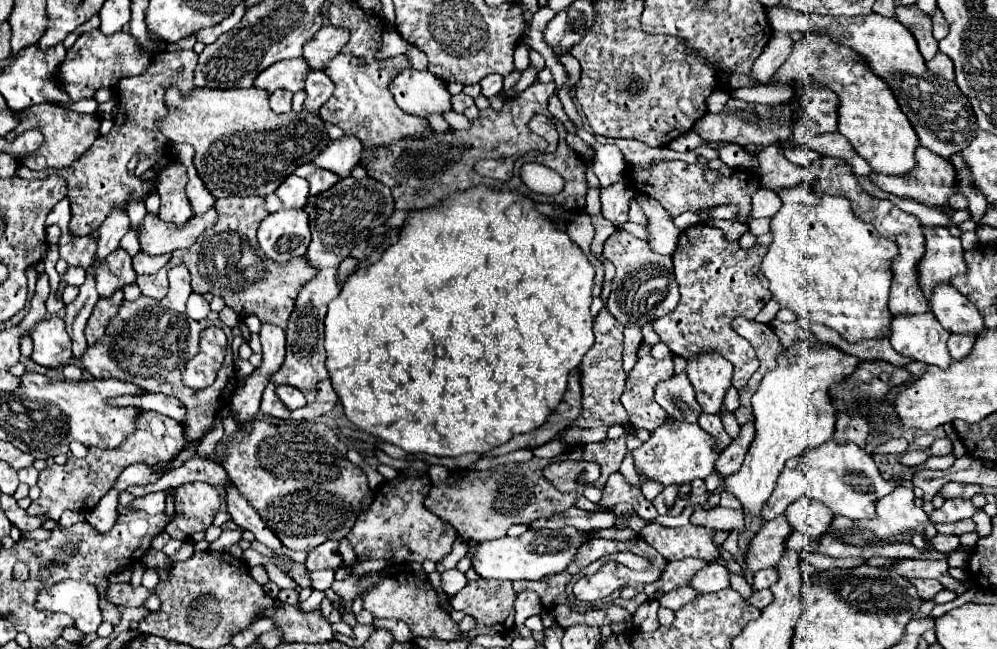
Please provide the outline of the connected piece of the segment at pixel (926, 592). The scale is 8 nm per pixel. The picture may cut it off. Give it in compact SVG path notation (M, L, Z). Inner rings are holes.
M913 579L911 583L917 587L921 599L933 599L939 591L945 589L939 581L931 581L931 579Z

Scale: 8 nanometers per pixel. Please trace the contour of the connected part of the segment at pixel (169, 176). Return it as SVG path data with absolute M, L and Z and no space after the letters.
M181 163L163 167L163 175L159 175L159 187L155 187L161 199L159 219L181 225L193 217L193 209L185 195L185 183L187 183L187 175Z

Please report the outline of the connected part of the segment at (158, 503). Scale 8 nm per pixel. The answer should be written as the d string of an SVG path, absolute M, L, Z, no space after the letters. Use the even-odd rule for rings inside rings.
M165 491L145 495L145 497L137 499L137 501L131 501L127 507L129 507L129 509L145 511L145 513L151 513L151 515L163 513L163 511L165 511Z

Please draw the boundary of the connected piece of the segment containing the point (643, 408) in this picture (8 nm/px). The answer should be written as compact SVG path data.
M641 345L637 353L637 363L629 373L627 387L621 395L621 405L629 413L629 423L647 431L655 431L665 423L667 413L655 403L653 391L661 379L671 377L673 361L657 361L649 355L649 345Z

